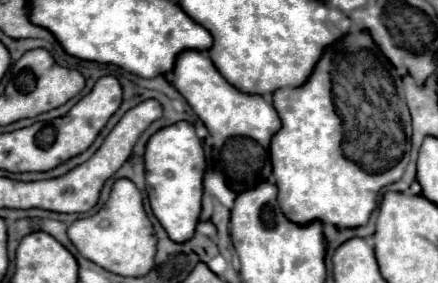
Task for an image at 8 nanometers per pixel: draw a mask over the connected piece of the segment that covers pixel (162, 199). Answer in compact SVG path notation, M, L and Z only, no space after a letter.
M180 121L156 131L144 153L146 165L146 191L156 219L166 229L172 241L188 241L194 235L202 211L202 175L206 169L204 149L188 121Z

